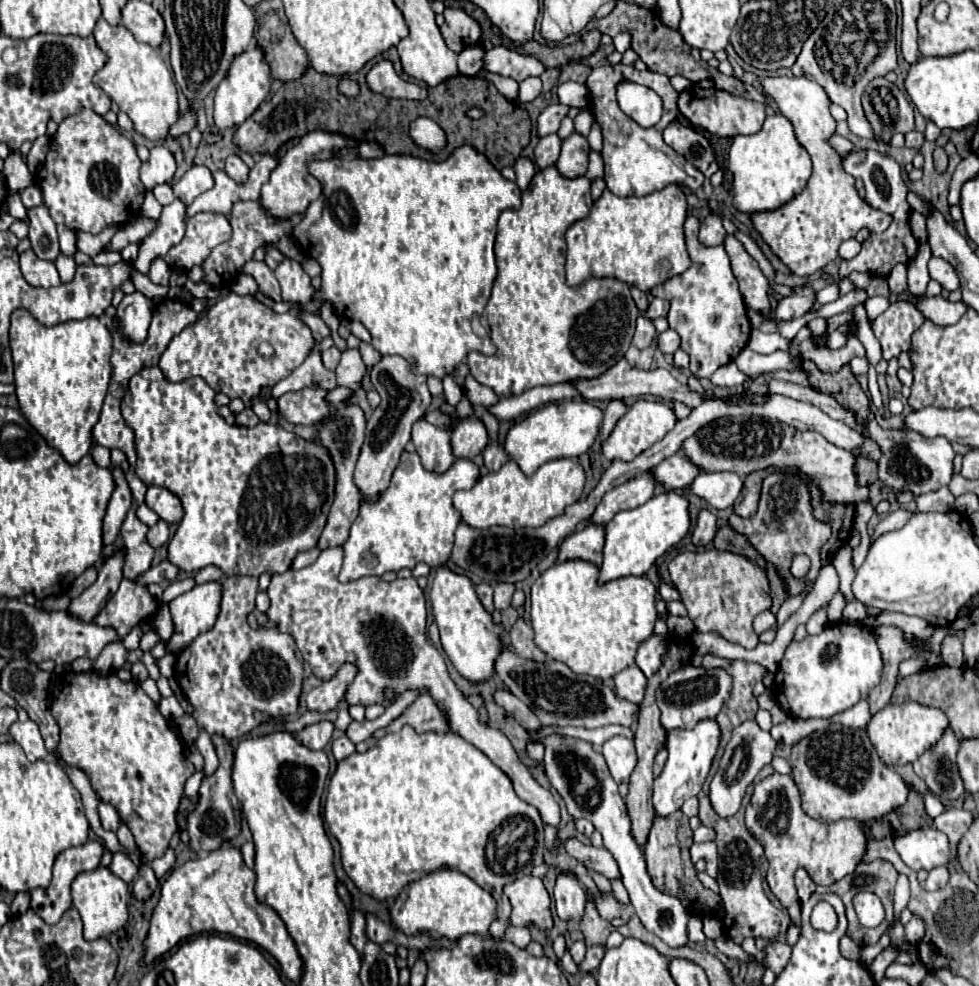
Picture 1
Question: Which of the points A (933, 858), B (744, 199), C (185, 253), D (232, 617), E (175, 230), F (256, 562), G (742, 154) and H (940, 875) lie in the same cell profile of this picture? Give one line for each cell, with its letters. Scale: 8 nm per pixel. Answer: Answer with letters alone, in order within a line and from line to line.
A
B G
C
D
E
F
H

